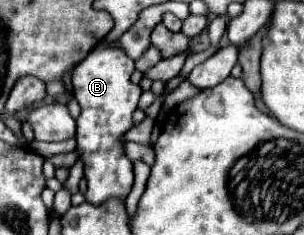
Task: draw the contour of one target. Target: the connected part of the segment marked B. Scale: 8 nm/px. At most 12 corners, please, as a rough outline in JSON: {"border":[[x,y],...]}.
{"border":[[95,46],[73,70],[87,202],[127,198],[133,60]]}

